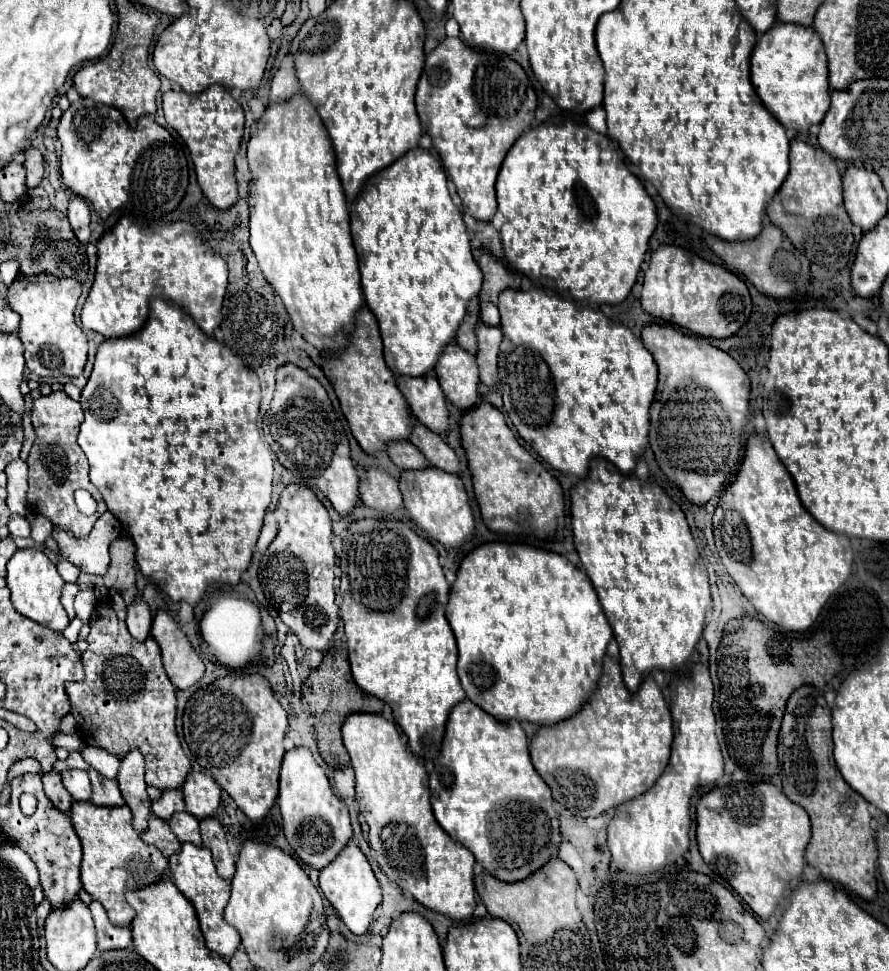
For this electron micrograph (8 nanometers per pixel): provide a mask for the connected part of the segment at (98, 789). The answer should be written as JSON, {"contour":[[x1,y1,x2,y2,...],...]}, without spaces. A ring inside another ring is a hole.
{"contour":[[89,767,89,779,91,779,91,785,93,785,91,801,93,801,95,805,119,807,119,805,125,803,123,797,121,797,121,791,119,791,115,779,103,777,103,775,101,775,99,771,95,771,93,767]]}

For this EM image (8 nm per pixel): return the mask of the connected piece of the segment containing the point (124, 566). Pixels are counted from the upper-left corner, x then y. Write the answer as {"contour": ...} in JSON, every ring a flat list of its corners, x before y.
{"contour":[[119,537,111,543,111,563,105,573,105,587,115,587,125,603,133,603,137,595,135,587,135,543,129,537]]}

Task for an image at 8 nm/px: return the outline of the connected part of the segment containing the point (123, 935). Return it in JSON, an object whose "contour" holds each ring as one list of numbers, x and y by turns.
{"contour":[[91,901,89,909,93,913,93,921,95,921,95,927,97,927,99,951,131,947,131,929,129,927,113,925,107,917,107,911,103,909,103,905,99,901]]}

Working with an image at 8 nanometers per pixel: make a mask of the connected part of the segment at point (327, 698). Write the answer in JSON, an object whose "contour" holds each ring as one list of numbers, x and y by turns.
{"contour":[[343,647,331,649,323,657,321,665,311,669,309,677,303,681,303,697,307,699,307,703,311,707,311,715,315,717,315,731,317,731,317,743,319,743,321,757,333,769,347,767,349,765,349,753,341,741,341,723,351,713,383,713,385,703,373,695,367,695,365,691,361,691,357,687,357,683,351,677,347,651]]}

